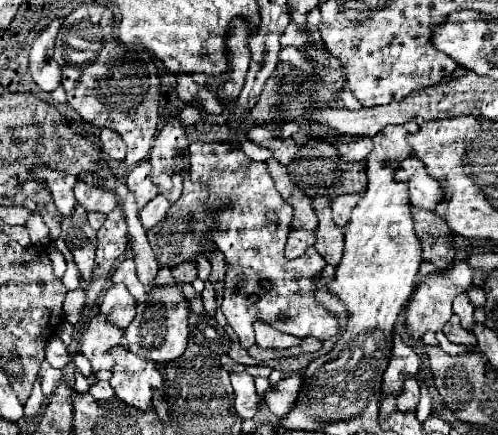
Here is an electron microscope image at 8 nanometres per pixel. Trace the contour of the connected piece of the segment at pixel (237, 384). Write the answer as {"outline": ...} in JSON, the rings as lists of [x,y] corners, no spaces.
{"outline":[[[231,374],[231,386],[235,392],[235,410],[245,418],[253,418],[257,414],[257,392],[253,376],[249,374]]]}

